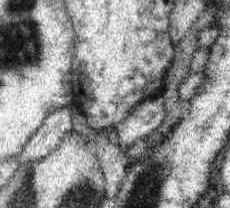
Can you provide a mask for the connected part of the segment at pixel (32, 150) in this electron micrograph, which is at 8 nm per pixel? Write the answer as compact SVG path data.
M67 105L50 112L45 117L43 124L30 136L19 154L20 165L28 164L30 160L40 160L46 154L50 154L60 144L62 138L73 130L72 108L73 105Z

